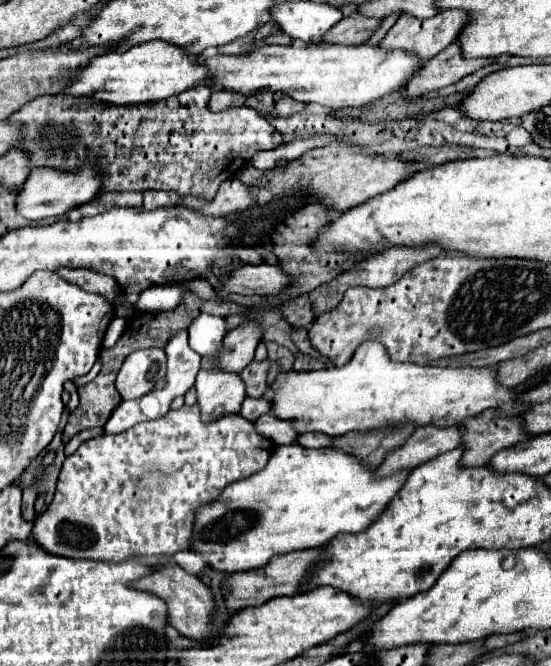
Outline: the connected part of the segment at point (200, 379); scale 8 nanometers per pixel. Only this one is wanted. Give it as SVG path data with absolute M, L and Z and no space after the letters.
M216 368L200 370L194 388L198 392L198 406L204 422L238 412L246 398L246 386L240 376Z

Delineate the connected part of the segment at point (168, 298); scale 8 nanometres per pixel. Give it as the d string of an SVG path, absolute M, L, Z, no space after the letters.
M152 286L152 288L146 288L138 296L134 306L144 312L172 310L172 308L176 308L176 304L180 304L180 298L184 292L188 292L188 290L182 286Z

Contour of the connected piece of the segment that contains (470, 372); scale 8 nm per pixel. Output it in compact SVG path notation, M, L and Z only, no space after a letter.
M364 342L344 366L332 366L310 372L284 372L270 386L272 414L280 420L296 420L296 430L322 432L326 436L342 436L346 432L362 432L364 428L382 428L384 424L460 424L466 418L478 416L484 410L496 410L498 406L516 406L512 390L504 388L496 380L494 368L436 368L420 366L412 362L392 362L388 352L378 342Z

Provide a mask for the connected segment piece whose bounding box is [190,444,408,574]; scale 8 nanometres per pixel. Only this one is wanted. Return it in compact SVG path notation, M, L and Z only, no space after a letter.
M300 444L276 446L268 464L260 472L248 476L248 480L232 482L228 488L224 488L218 502L204 504L204 508L200 508L200 512L196 514L190 550L204 554L206 564L218 572L234 574L262 568L272 556L318 548L340 532L356 534L368 528L394 498L394 494L402 488L406 476L408 472L400 472L388 478L374 478L372 468L366 468L356 456L348 456L334 448L310 450Z

